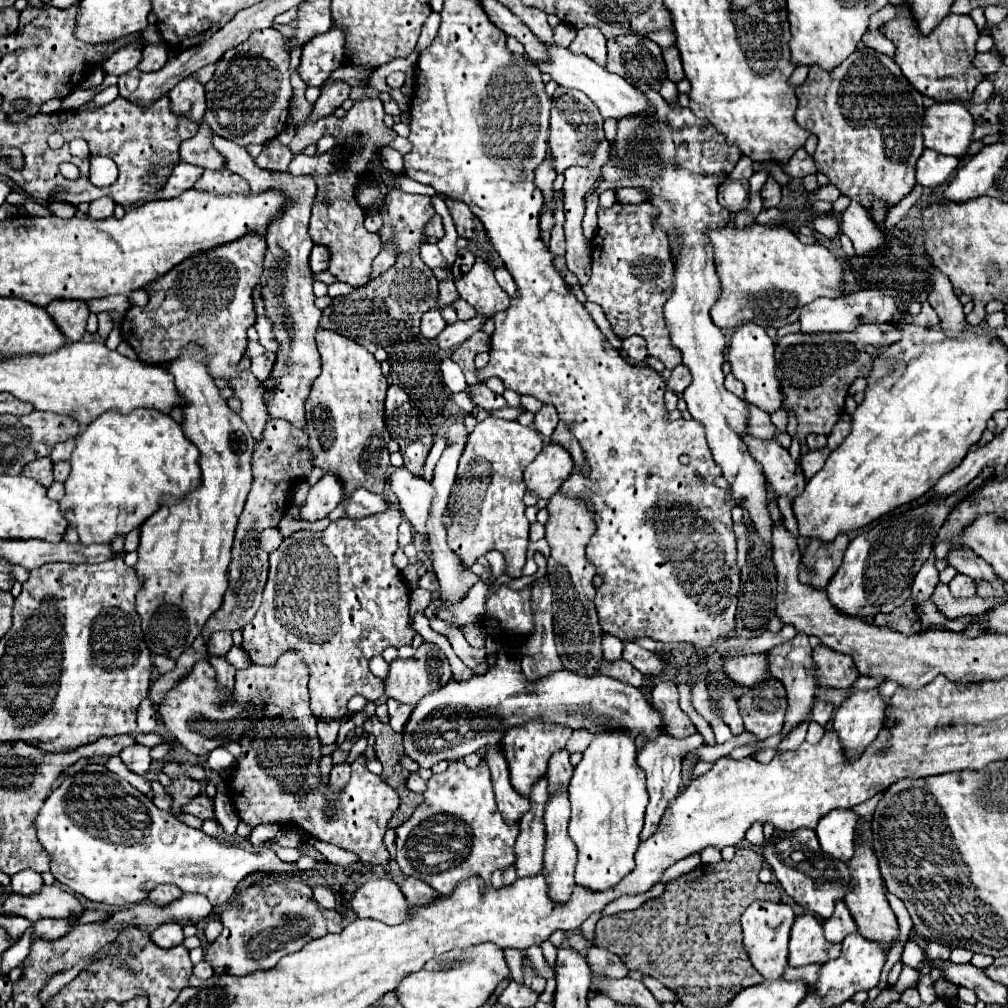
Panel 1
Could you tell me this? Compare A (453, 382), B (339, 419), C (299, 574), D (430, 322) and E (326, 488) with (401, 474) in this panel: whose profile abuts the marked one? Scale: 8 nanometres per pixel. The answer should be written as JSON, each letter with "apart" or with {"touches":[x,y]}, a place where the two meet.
{"A":"apart","B":{"touches":[388,479]},"C":{"touches":[400,511]},"D":"apart","E":"apart"}

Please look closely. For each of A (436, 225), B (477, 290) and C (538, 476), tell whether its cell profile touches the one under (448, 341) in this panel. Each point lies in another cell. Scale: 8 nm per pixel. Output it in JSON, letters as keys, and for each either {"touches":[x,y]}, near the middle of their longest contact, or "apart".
{"A":"apart","B":{"touches":[482,314]},"C":"apart"}

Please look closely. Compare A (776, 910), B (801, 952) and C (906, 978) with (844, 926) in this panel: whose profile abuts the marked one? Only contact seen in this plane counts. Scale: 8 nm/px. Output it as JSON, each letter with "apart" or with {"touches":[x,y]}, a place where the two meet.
{"A":"apart","B":{"touches":[826,937]},"C":"apart"}

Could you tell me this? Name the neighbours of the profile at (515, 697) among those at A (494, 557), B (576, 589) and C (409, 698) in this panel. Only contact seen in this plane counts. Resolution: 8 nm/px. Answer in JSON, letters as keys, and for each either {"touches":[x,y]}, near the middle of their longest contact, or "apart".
{"A":"apart","B":{"touches":[578,673]},"C":{"touches":[432,692]}}

